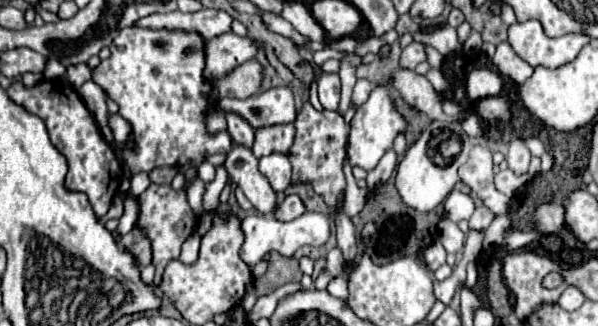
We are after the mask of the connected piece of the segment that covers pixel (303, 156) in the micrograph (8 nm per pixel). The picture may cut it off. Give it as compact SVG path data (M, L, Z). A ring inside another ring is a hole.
M304 102L298 116L296 116L296 138L288 152L292 162L292 180L300 184L308 184L314 188L318 196L328 206L336 222L336 242L338 248L344 252L346 262L356 256L356 236L350 218L344 212L344 190L346 190L346 176L344 176L344 160L346 160L346 136L348 124L338 110L316 110L310 102Z

